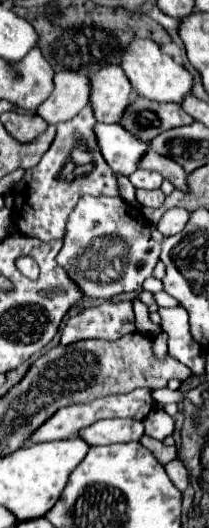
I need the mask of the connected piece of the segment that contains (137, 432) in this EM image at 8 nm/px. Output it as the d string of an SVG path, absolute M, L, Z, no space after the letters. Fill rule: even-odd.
M103 419L79 431L79 439L89 445L113 445L113 443L129 443L141 439L145 433L141 421L127 419Z

